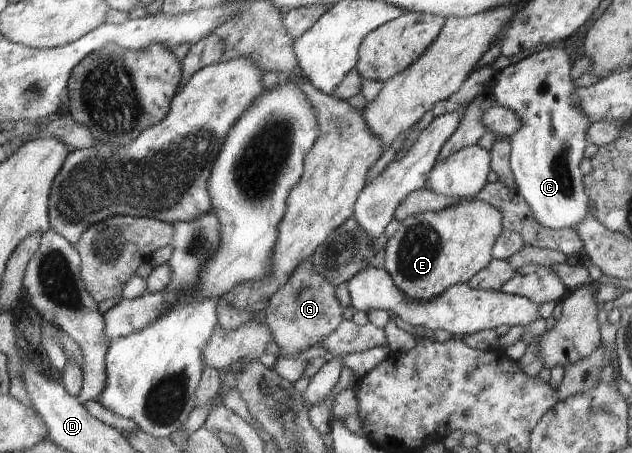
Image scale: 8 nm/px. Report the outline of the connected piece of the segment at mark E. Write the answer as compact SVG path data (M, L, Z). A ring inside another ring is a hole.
M477 198L455 202L439 211L405 218L385 247L384 269L412 300L426 302L453 284L468 281L493 259L492 247L503 231L501 212Z

